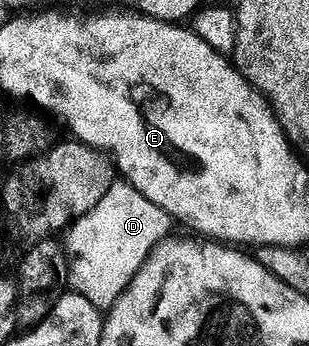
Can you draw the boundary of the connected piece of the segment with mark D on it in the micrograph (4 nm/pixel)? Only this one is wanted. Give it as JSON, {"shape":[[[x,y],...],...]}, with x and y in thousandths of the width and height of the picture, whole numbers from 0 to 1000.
{"shape":[[[401,523],[369,526],[346,546],[346,558],[301,595],[269,627],[256,627],[239,645],[223,647],[207,671],[204,711],[214,737],[223,740],[223,824],[220,838],[243,853],[282,858],[294,882],[307,882],[317,899],[340,905],[362,887],[385,855],[405,844],[405,829],[437,801],[437,789],[463,766],[505,702],[524,691],[550,688],[547,668],[566,656],[566,639],[537,610],[515,604],[502,581],[482,581],[476,569]]]}

